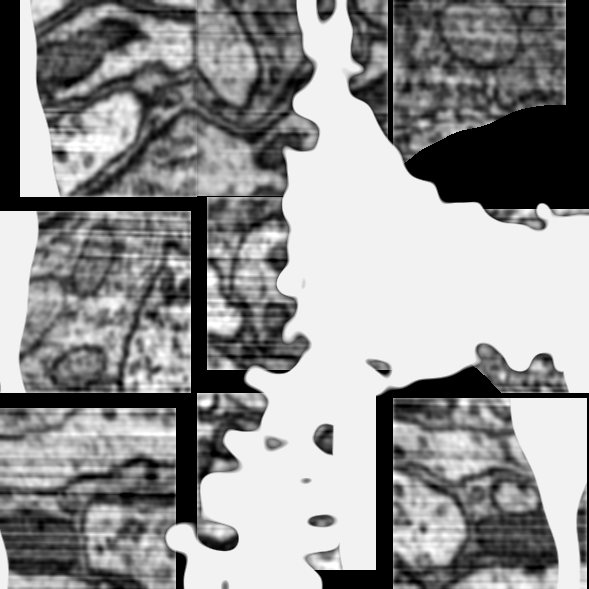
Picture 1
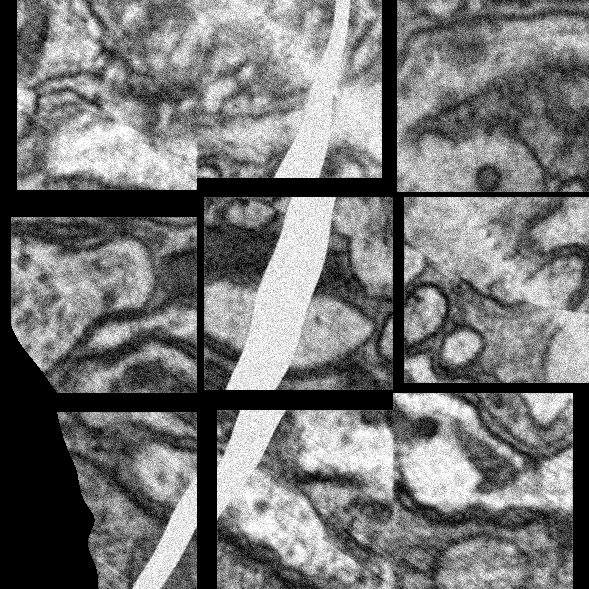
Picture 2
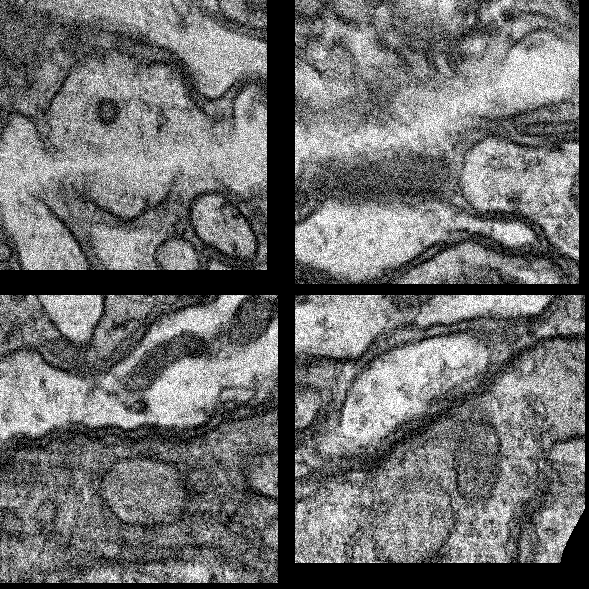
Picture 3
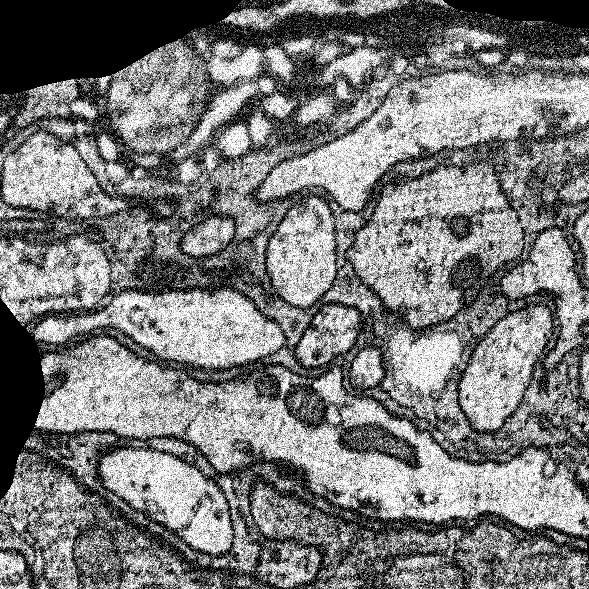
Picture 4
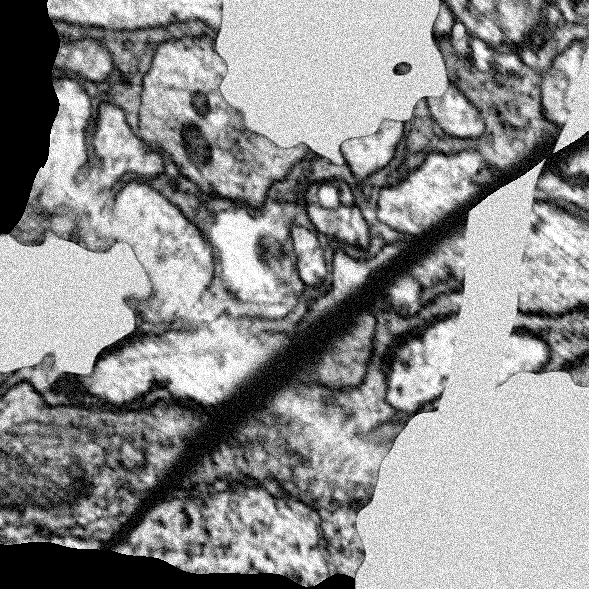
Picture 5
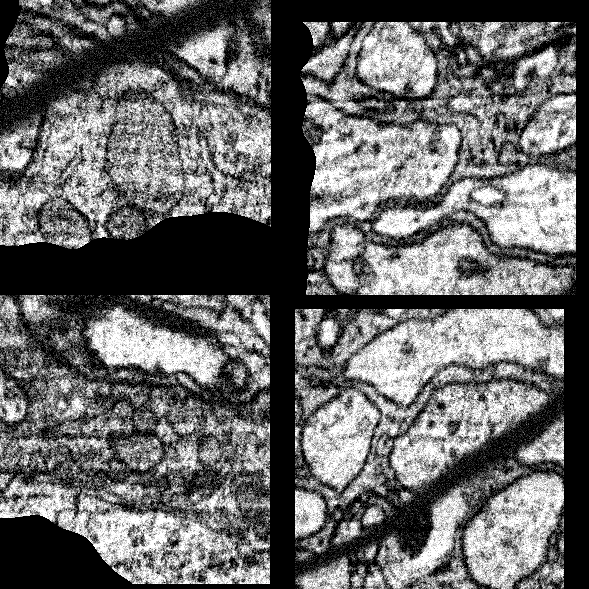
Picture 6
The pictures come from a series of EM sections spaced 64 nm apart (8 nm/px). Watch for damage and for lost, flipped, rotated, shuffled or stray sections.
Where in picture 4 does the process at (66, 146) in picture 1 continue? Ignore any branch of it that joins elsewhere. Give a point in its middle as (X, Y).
(186, 501)

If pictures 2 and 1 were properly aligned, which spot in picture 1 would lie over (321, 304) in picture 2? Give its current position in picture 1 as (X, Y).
(503, 571)

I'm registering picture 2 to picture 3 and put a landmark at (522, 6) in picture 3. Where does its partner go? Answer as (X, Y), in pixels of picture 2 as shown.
(83, 67)

